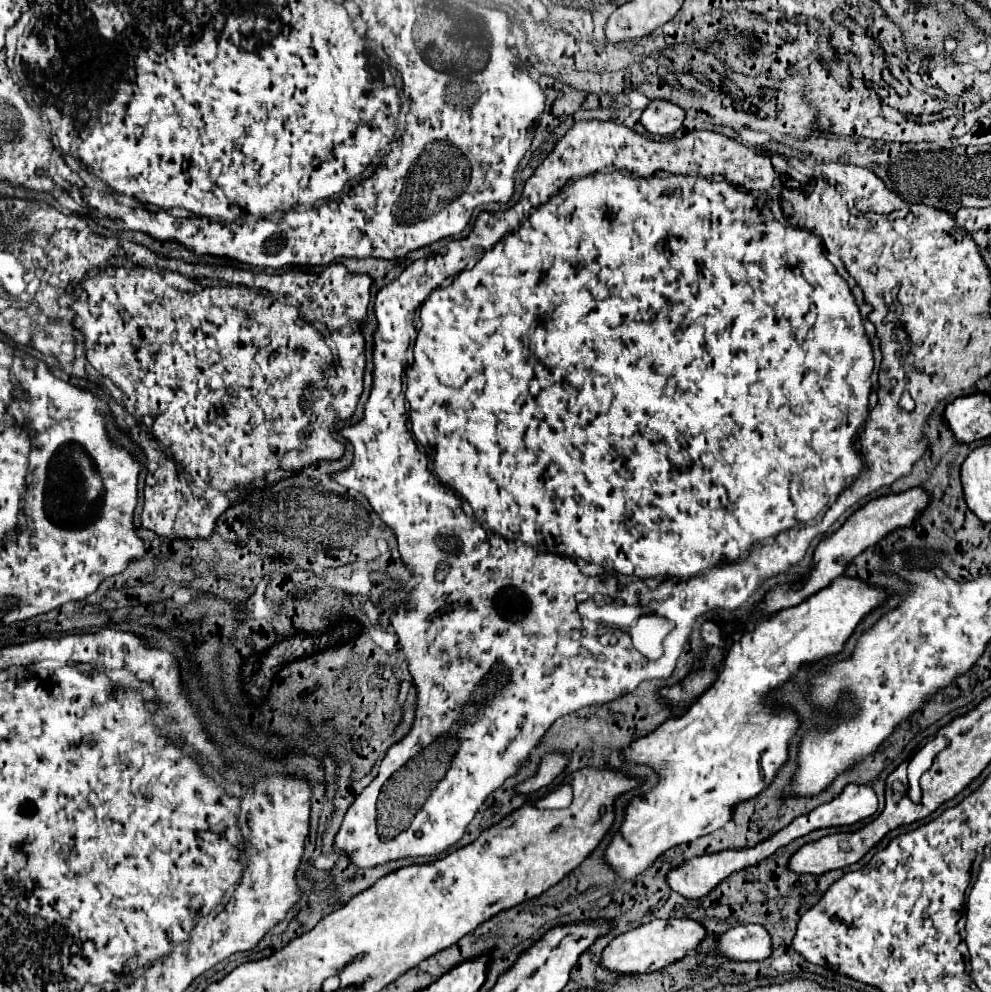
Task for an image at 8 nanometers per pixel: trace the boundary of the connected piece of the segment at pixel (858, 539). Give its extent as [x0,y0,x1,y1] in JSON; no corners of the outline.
[758,488,932,616]

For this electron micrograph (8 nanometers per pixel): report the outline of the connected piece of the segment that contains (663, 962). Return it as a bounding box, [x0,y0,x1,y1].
[600,920,706,974]

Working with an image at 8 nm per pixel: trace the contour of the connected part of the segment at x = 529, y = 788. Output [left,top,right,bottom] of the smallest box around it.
[518,754,566,794]

